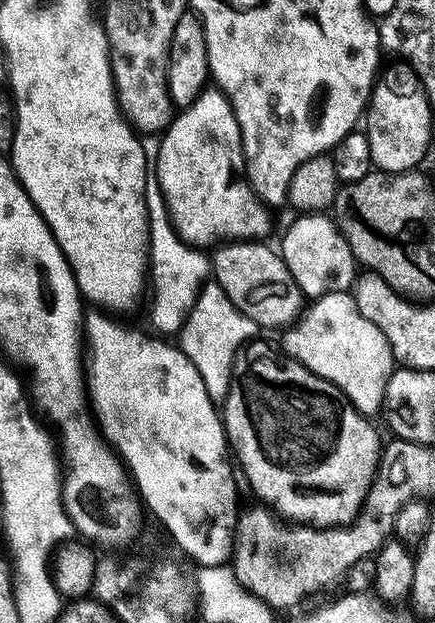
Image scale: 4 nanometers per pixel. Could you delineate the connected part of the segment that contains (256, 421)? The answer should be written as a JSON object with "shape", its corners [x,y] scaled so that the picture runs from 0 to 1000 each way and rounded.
{"shape":[[[595,549],[568,551],[563,557],[559,557],[554,563],[549,563],[547,570],[540,571],[538,594],[529,605],[529,624],[524,626],[524,632],[520,634],[517,644],[506,655],[506,666],[520,690],[520,703],[522,703],[526,717],[533,721],[536,730],[543,734],[543,738],[545,738],[543,730],[547,730],[547,738],[552,743],[556,743],[556,751],[561,756],[566,756],[566,764],[570,769],[575,769],[577,780],[584,782],[586,787],[593,788],[595,793],[602,795],[605,799],[614,803],[614,804],[611,803],[605,803],[605,804],[609,804],[609,807],[618,811],[618,814],[628,817],[632,823],[646,825],[651,830],[655,830],[660,836],[683,838],[687,843],[694,843],[694,844],[729,844],[736,848],[763,848],[770,844],[793,844],[807,839],[814,830],[823,827],[823,820],[832,817],[832,807],[841,804],[841,795],[846,793],[846,787],[851,785],[851,777],[855,775],[855,772],[860,772],[864,766],[862,759],[869,758],[864,756],[869,751],[869,742],[874,748],[874,713],[869,719],[869,700],[864,695],[851,693],[851,684],[839,676],[844,673],[834,666],[818,665],[816,657],[807,653],[809,650],[805,644],[798,642],[795,634],[791,634],[791,631],[786,631],[786,628],[779,626],[770,616],[756,616],[752,610],[747,610],[745,607],[736,607],[724,600],[724,597],[713,597],[708,592],[701,591],[701,587],[697,587],[697,584],[687,581],[687,578],[669,578],[664,571],[651,568],[646,563],[632,562],[632,565],[628,565],[628,562],[621,560],[616,554],[593,552],[593,551]]]}

